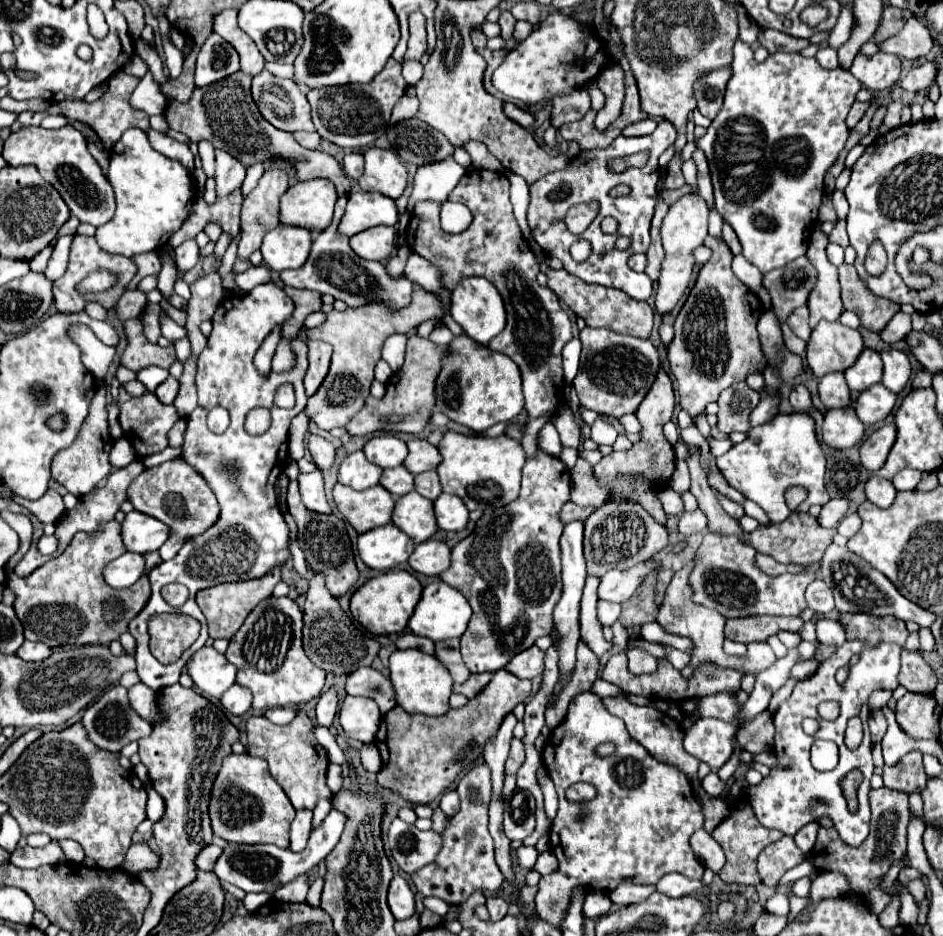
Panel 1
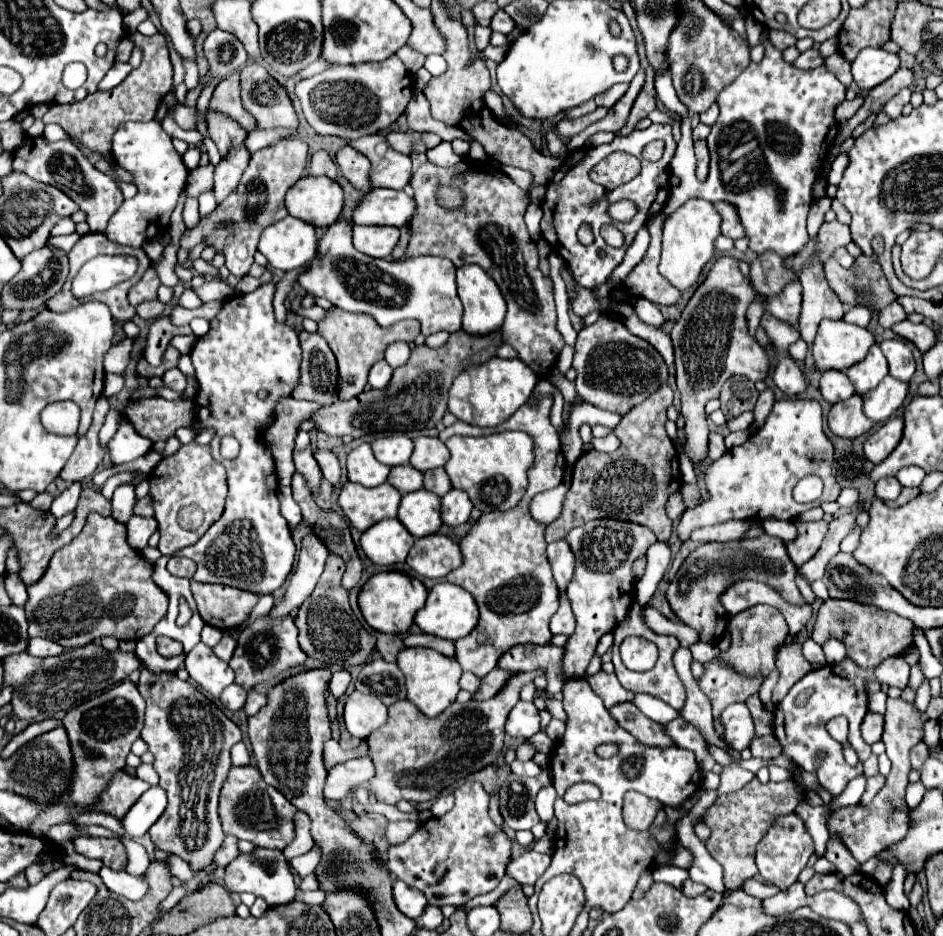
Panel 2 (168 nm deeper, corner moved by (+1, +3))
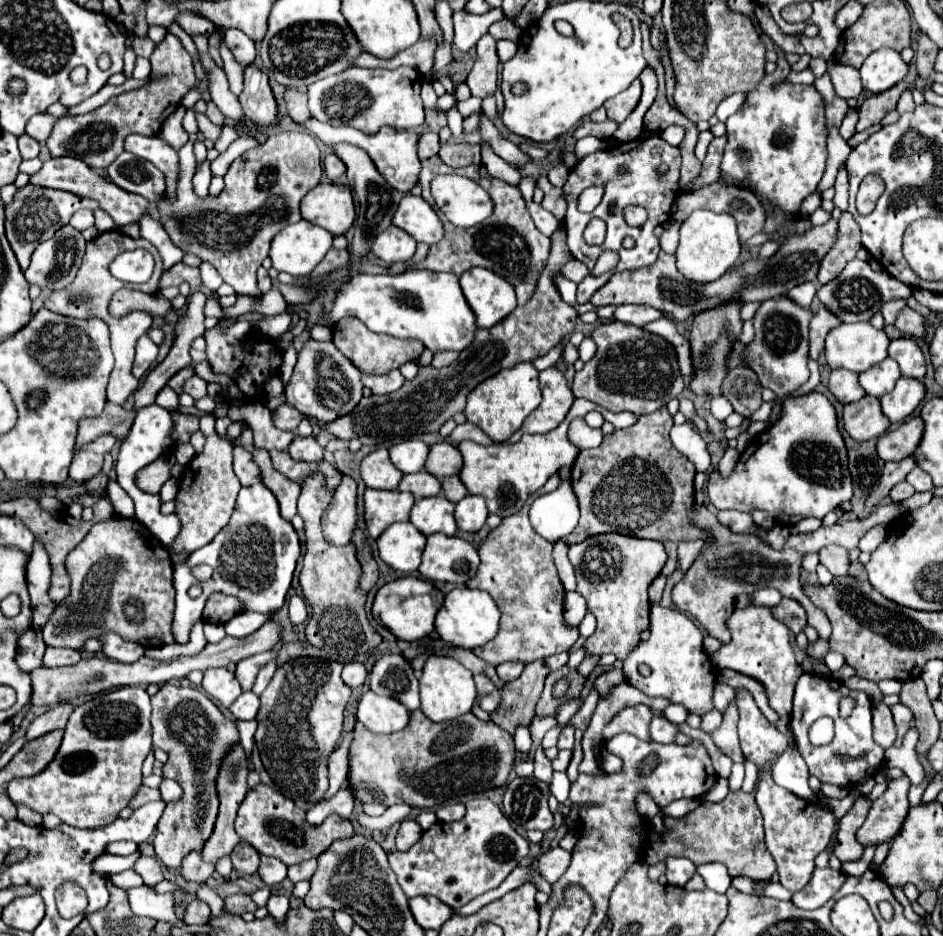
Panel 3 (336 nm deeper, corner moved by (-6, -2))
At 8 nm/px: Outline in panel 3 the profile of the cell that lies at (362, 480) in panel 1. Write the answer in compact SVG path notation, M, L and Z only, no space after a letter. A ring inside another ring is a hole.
M375 449L361 461L361 479L371 489L397 489L403 473L391 465L387 449Z

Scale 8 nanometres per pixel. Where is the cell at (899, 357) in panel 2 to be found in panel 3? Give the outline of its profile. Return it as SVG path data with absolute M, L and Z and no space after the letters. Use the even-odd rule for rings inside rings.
M901 337L891 341L889 345L889 357L899 363L901 375L903 377L913 377L913 379L923 379L925 375L925 359L919 349L919 345L913 339Z

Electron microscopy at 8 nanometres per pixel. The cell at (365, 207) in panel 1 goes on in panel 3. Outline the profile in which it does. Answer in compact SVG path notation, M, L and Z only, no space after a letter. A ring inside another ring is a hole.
M405 195L391 223L407 231L415 241L423 241L427 245L433 245L443 237L443 225L423 197Z

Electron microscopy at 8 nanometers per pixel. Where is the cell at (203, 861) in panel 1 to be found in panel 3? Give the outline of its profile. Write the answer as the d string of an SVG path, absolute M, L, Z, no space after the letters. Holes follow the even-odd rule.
M239 841L231 851L231 861L235 871L239 871L241 875L251 875L259 867L259 853L249 843Z

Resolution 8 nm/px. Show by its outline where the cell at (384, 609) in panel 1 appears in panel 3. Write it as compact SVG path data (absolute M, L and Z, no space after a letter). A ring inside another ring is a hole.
M401 577L391 583L385 583L373 601L373 617L377 623L387 627L397 639L415 643L425 639L433 631L435 613L443 605L443 595L437 587L433 587L429 581L415 579L415 577Z

